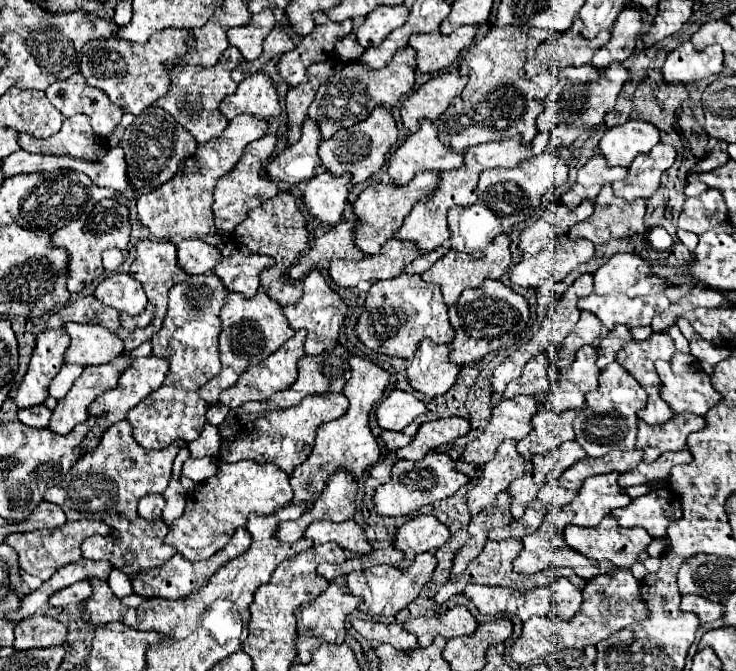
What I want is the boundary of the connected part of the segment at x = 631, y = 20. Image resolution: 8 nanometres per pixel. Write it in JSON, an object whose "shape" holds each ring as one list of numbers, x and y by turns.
{"shape":[[625,7,611,29,611,39,605,47,607,59,623,63,635,51,635,39,641,33,641,29,641,11,635,7]]}

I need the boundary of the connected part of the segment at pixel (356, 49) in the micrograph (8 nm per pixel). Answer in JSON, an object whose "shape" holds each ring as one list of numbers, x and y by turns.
{"shape":[[349,33,345,39,341,39,341,41,335,43,335,53,337,53,337,57,339,57,343,63,355,61,357,57,363,55,363,51,365,51,365,49,357,43,357,39,355,39,353,33]]}

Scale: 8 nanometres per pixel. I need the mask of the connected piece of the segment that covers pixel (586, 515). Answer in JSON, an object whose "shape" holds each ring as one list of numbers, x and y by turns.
{"shape":[[605,473,585,479,577,497,567,505,575,517,573,523,579,527,595,527,613,509,625,507,631,499,623,493,617,483,619,473]]}

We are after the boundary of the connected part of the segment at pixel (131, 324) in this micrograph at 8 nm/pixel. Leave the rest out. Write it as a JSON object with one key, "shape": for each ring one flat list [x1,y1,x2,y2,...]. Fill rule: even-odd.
{"shape":[[147,303,145,311,141,315,129,315,129,313,121,313,121,327,125,329,145,329,151,321,153,321,153,305]]}

